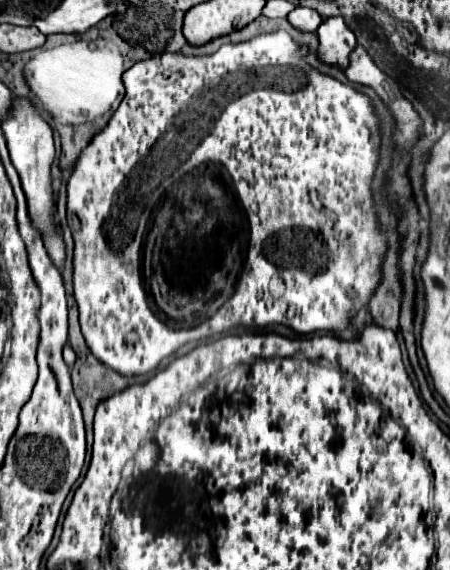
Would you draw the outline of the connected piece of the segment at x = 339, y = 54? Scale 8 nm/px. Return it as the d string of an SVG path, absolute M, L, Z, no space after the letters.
M331 17L325 19L319 29L319 57L325 63L333 63L339 67L347 67L347 57L355 49L357 39L355 33L347 27L345 19Z

